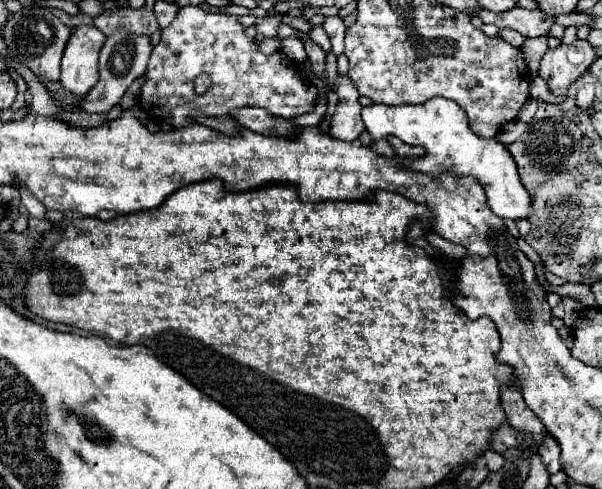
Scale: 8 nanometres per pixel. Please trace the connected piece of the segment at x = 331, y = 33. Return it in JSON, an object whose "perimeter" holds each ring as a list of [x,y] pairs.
{"perimeter":[[[328,16],[326,22],[322,24],[322,28],[326,30],[326,34],[332,42],[332,52],[336,56],[340,56],[344,52],[344,30],[346,30],[346,26],[342,24],[342,20],[338,16]]]}

